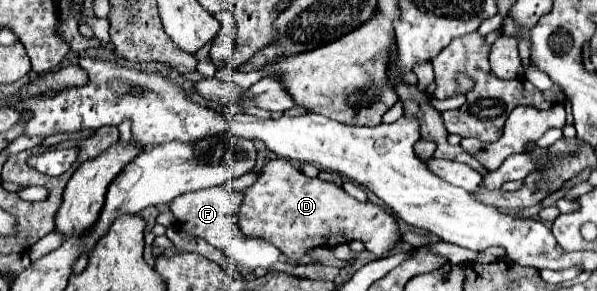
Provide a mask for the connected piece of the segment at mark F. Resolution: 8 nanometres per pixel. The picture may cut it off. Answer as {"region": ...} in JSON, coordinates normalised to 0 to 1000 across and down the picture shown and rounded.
{"region":[[[367,636],[367,643],[350,643],[350,649],[333,649],[333,656],[317,656],[303,677],[296,677],[286,698],[286,725],[300,773],[323,814],[343,821],[350,842],[370,856],[377,876],[384,876],[394,904],[400,904],[407,924],[430,924],[430,918],[454,918],[461,897],[467,897],[471,869],[461,856],[454,835],[441,821],[420,821],[400,794],[400,711],[407,698],[407,663],[390,649],[387,636]]]}

